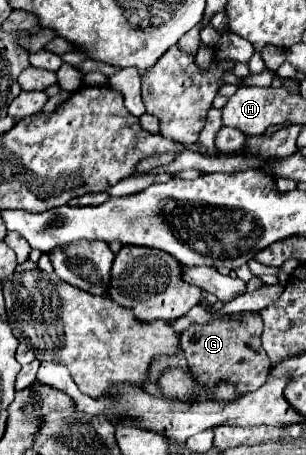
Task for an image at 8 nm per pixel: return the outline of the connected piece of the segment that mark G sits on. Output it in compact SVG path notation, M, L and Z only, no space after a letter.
M245 312L243 322L213 320L209 324L195 324L181 332L181 348L189 362L191 372L201 386L217 386L217 382L237 382L241 396L265 384L271 364L261 346L263 322L257 312Z

